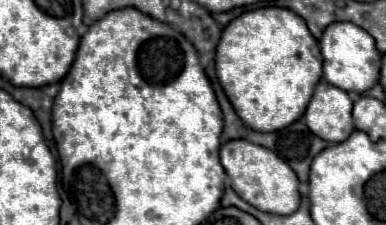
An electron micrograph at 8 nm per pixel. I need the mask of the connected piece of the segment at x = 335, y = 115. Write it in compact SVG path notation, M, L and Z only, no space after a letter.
M322 80L314 90L304 120L310 132L322 140L344 142L354 132L352 100L344 90Z

